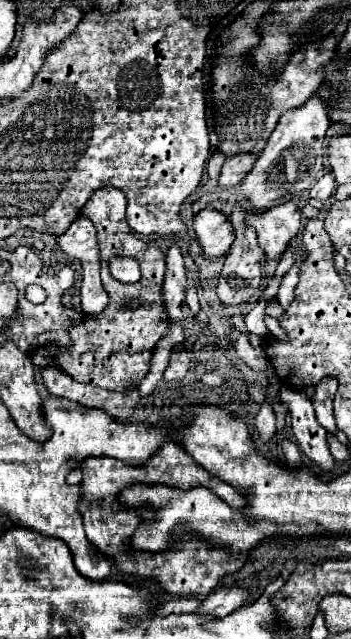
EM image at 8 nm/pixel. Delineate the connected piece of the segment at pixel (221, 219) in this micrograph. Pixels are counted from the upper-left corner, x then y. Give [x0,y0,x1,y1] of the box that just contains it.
[193,207,233,259]

